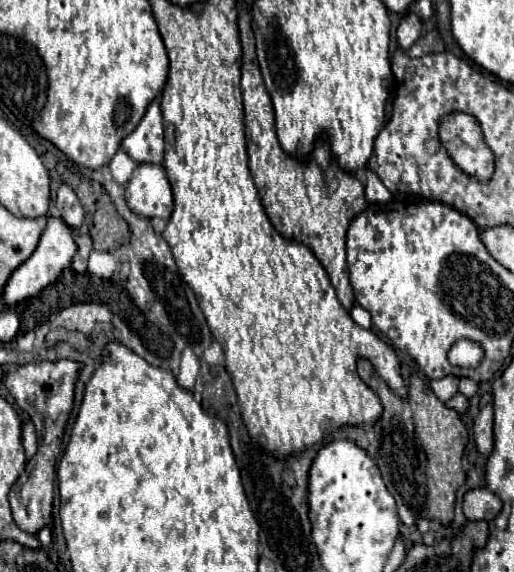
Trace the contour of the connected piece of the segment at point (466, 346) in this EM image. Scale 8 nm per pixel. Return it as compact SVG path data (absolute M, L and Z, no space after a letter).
M459 339L449 349L449 363L457 367L477 367L485 357L485 351L479 343L469 339Z

